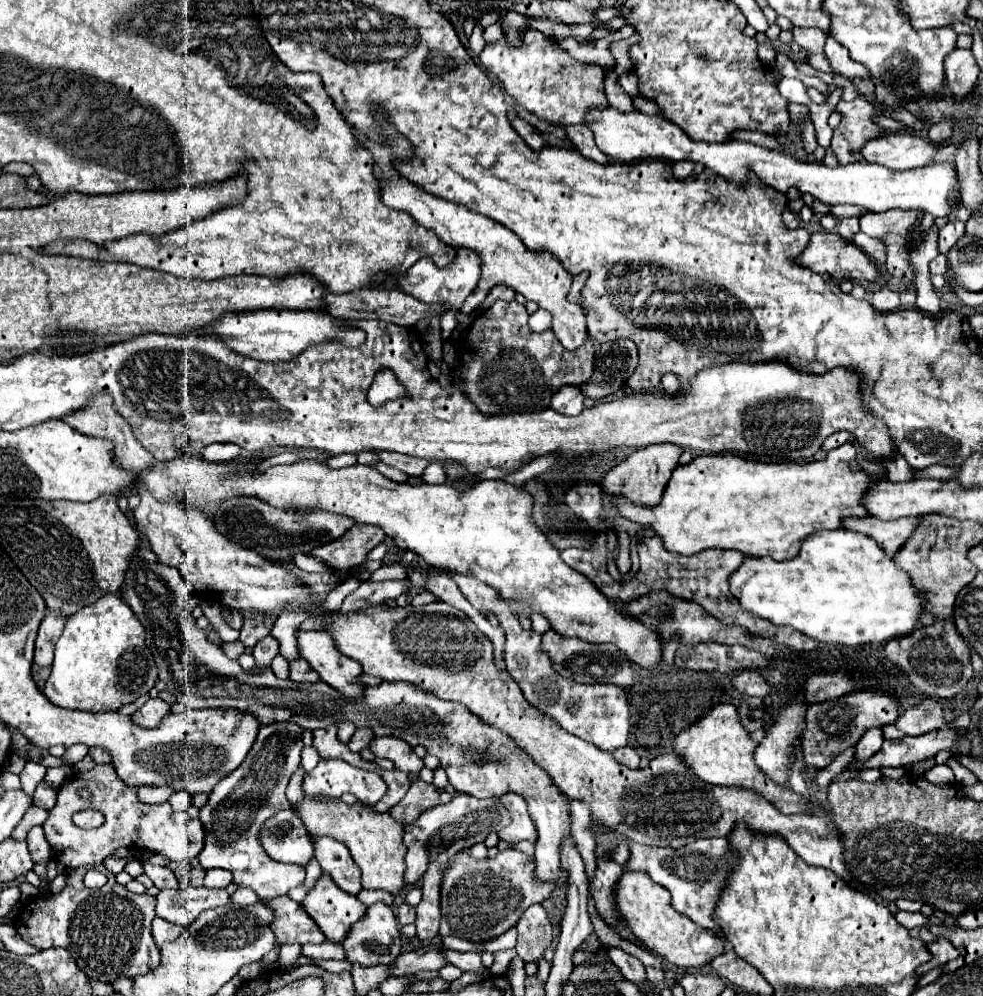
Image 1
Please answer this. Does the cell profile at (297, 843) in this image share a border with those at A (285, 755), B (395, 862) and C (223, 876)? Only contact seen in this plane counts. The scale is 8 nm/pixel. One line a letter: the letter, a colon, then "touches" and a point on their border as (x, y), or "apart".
A: touches (263, 847)
B: touches (305, 827)
C: apart

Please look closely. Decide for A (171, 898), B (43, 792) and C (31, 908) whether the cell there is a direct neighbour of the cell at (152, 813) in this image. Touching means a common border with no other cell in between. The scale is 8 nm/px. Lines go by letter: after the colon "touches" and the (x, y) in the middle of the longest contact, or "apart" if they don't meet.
A: apart
B: touches (55, 801)
C: touches (84, 864)

